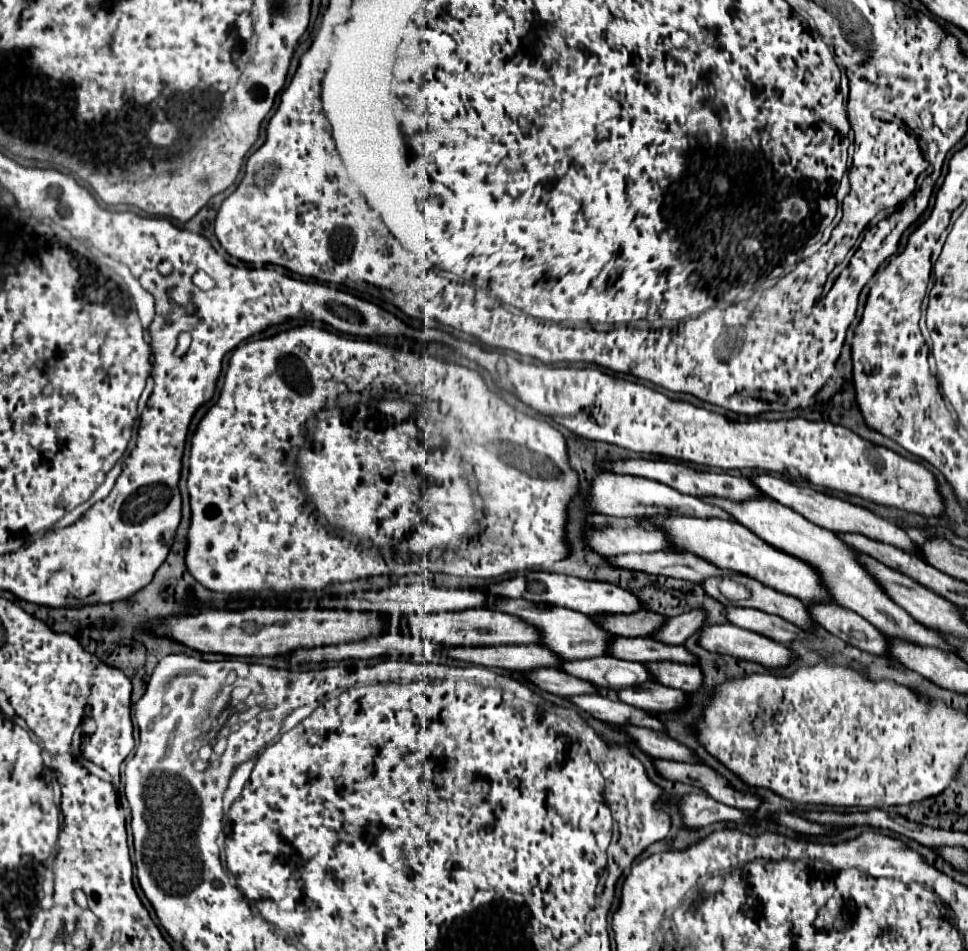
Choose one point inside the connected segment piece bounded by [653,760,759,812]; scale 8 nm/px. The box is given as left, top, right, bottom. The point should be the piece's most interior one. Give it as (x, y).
(698, 775)

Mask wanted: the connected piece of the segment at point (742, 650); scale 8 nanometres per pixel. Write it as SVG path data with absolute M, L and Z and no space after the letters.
M705 624L699 632L699 646L717 652L717 654L729 654L741 660L759 662L769 668L785 666L793 660L793 654L783 644L773 642L771 638L765 638L763 634L737 628L733 624Z

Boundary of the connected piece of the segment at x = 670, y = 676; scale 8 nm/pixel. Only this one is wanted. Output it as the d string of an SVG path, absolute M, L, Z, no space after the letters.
M655 662L655 664L645 664L653 678L661 682L663 686L671 686L683 692L695 692L701 688L703 674L697 666L689 664L679 664L679 662Z

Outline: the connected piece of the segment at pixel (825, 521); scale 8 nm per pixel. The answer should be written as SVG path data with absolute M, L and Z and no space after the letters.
M757 474L757 476L749 476L751 484L757 486L765 496L769 496L771 500L783 504L783 506L789 506L791 510L797 510L797 514L801 514L803 518L807 518L809 522L821 526L821 528L827 528L831 532L855 532L855 534L863 534L871 540L877 540L877 542L885 542L885 544L891 544L891 546L897 546L905 552L913 552L913 554L919 554L917 550L917 544L913 544L913 540L895 524L891 524L889 520L883 520L883 518L877 518L873 512L869 512L867 508L863 506L857 506L857 504L851 504L847 500L841 500L837 496L829 496L829 494L823 494L823 492L815 492L813 488L801 488L801 486L795 486L787 480L781 480L781 478L775 478L771 474Z

